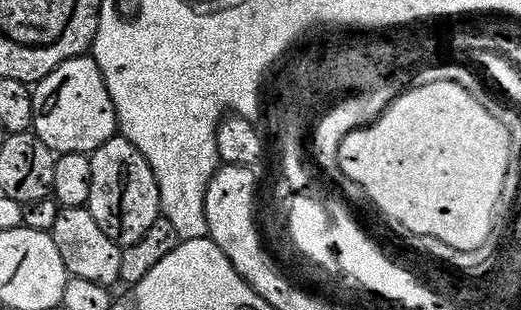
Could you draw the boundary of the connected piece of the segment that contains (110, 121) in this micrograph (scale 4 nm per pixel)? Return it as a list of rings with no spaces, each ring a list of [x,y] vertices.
[[[92,54],[76,55],[63,61],[47,77],[43,77],[32,88],[33,92],[33,125],[32,130],[57,155],[67,153],[91,153],[103,141],[107,141],[118,130],[115,105],[111,101],[111,93],[107,93],[107,85],[103,81],[103,73],[99,69]]]

